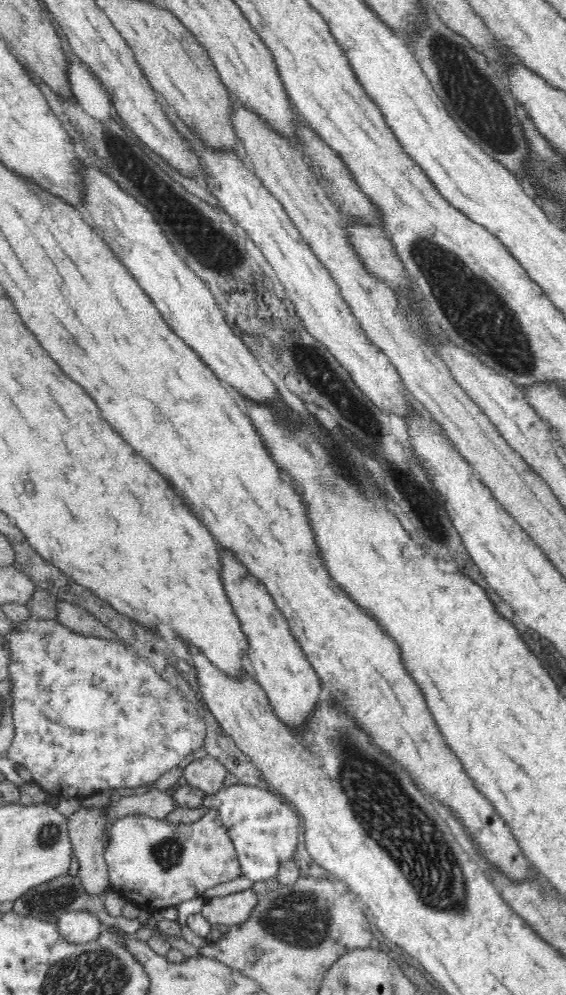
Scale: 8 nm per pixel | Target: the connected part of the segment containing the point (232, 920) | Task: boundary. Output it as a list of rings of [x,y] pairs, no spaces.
[[[250,888],[215,899],[213,902],[205,902],[201,913],[213,925],[237,925],[249,917],[258,901],[257,894]]]

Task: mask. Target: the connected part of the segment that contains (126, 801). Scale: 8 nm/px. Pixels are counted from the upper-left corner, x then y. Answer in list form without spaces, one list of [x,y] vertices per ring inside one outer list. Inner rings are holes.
[[[148,787],[145,793],[140,793],[139,795],[132,795],[131,797],[125,796],[121,797],[117,802],[112,801],[112,806],[110,808],[104,808],[104,813],[108,819],[122,819],[131,815],[144,815],[150,818],[162,819],[170,811],[176,808],[176,803],[171,797],[169,791],[162,792],[155,787]]]

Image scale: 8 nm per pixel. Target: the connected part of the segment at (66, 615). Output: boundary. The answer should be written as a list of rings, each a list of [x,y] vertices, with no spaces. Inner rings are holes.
[[[66,601],[56,602],[57,620],[66,628],[72,629],[77,633],[95,637],[104,637],[105,639],[121,641],[116,634],[99,621],[94,615],[91,615],[81,607],[72,605]]]

